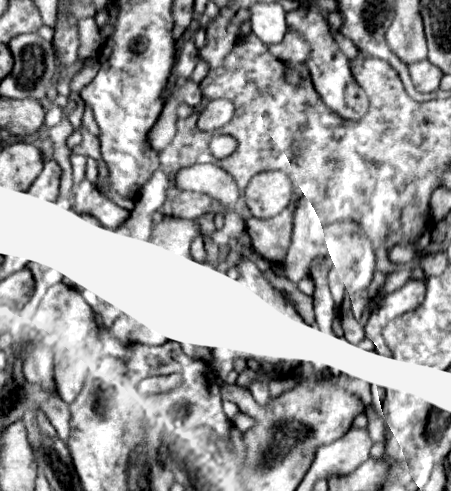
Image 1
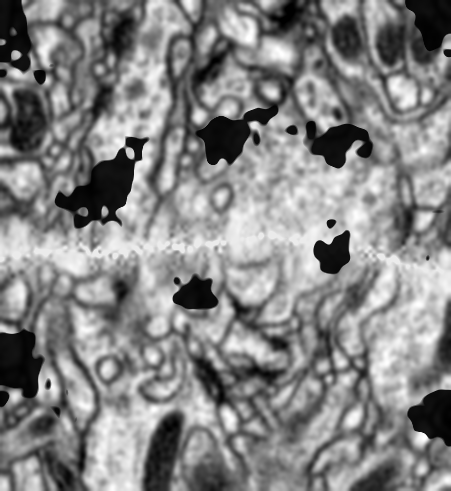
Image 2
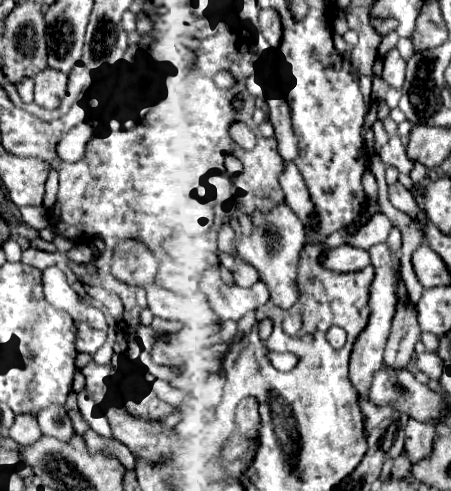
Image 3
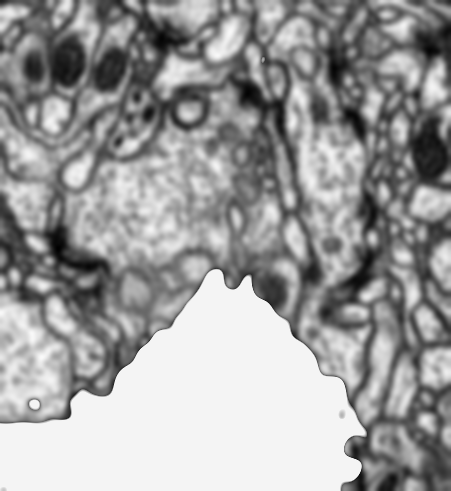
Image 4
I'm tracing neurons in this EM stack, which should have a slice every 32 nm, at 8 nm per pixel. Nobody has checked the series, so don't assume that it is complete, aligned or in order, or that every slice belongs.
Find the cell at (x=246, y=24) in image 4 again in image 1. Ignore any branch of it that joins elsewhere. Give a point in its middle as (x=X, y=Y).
(x=267, y=20)

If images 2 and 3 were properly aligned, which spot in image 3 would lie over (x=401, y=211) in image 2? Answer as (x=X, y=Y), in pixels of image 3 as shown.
(x=55, y=208)

